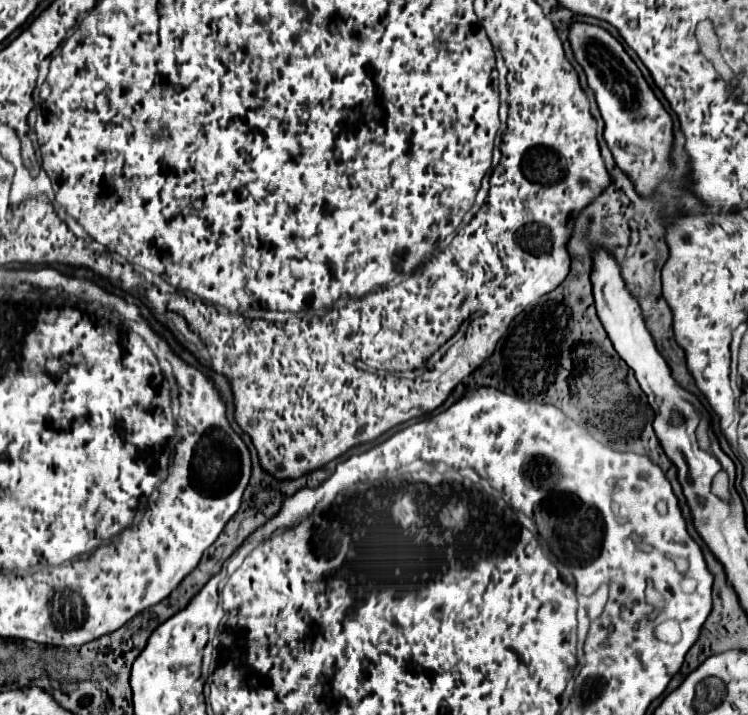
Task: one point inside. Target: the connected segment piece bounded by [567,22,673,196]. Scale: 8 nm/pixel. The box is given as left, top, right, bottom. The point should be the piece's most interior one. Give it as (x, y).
(639, 132)

